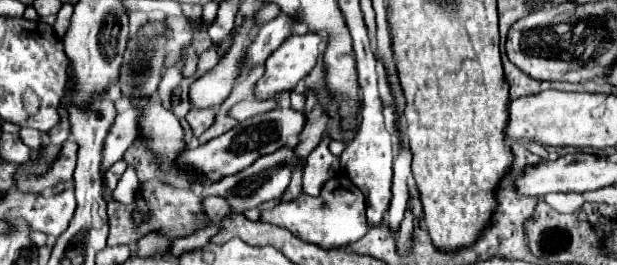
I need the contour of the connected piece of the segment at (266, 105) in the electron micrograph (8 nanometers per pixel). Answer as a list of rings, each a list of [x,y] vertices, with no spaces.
[[[274,99],[240,101],[228,111],[228,117],[234,117],[236,121],[244,121],[244,119],[248,119],[252,115],[258,115],[258,113],[264,113],[264,111],[270,111],[270,109],[276,109],[276,107],[278,107],[278,101],[274,101]]]

